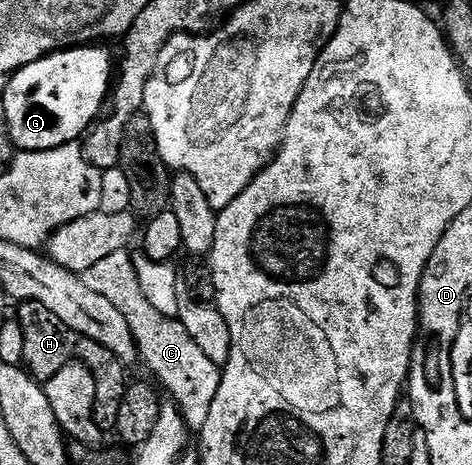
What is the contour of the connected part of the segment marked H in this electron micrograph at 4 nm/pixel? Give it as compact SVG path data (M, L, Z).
M24 302L17 307L16 320L24 332L24 366L34 379L45 384L60 368L70 366L74 362L87 366L96 380L96 404L94 419L103 432L114 430L116 416L120 416L120 403L124 401L124 392L128 385L127 367L104 344L96 344L96 340L88 340L80 332L72 332L60 316L48 312L44 304L39 302Z

